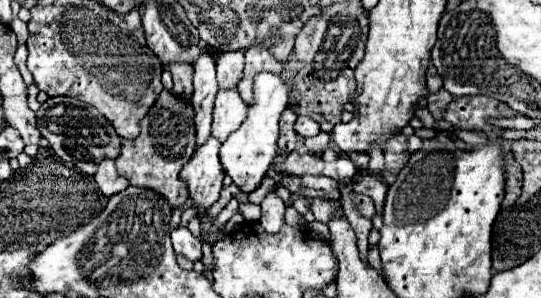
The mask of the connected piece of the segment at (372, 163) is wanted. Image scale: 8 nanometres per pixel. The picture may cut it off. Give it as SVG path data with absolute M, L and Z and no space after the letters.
M374 146L368 153L370 157L368 169L373 173L379 173L384 169L385 159L382 150Z

